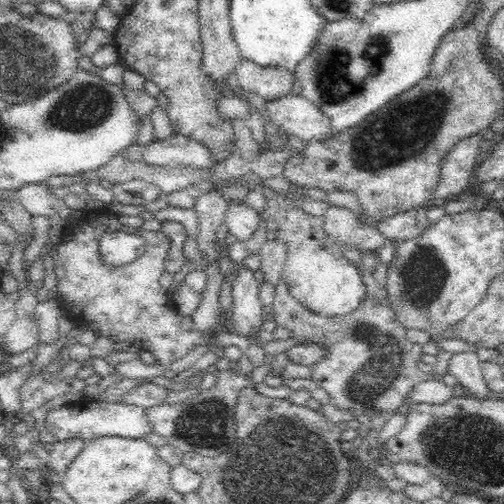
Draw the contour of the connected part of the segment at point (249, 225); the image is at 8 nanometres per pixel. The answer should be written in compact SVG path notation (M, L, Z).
M230 200L224 212L223 223L238 241L248 240L258 226L258 213L240 200Z

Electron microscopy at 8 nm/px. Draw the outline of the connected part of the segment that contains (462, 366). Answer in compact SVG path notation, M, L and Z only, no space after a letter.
M472 351L455 353L448 364L449 374L458 379L458 383L464 387L467 395L477 400L492 400L494 402L500 402L503 399L500 394L494 393L486 385L478 353Z

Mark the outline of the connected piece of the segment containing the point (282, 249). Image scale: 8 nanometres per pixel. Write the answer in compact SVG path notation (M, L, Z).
M266 240L258 252L262 260L260 279L275 286L282 277L286 260L288 260L288 247L280 240Z

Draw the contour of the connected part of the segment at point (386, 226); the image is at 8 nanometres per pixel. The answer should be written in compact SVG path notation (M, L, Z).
M414 210L378 220L374 227L388 241L404 242L421 236L421 231L416 225L416 214Z

